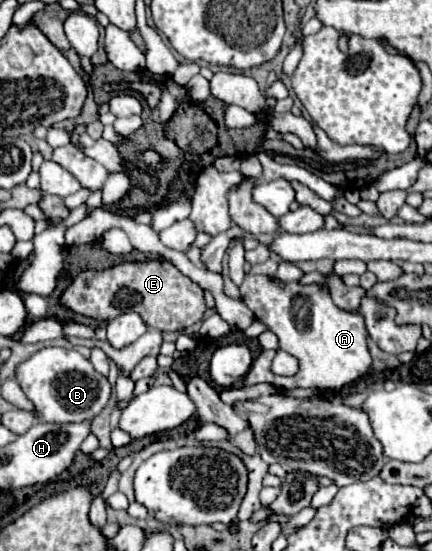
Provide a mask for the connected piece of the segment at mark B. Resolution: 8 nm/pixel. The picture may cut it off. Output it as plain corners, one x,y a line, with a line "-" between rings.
43,348
43,350
35,352
29,360
25,360
17,368
17,378
19,378
19,384
25,392
25,396
35,404
41,422
87,422
87,420
93,420
95,416
99,416
99,412
107,406
107,402
111,398
109,380
105,376
101,376
99,372
95,372
91,362
87,358
83,358
77,350
71,350
71,348

